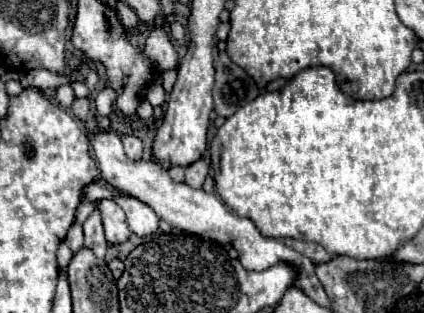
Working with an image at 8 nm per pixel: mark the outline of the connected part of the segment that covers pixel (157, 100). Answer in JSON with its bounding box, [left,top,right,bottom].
[148,86,165,107]

